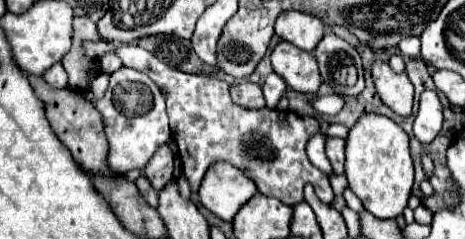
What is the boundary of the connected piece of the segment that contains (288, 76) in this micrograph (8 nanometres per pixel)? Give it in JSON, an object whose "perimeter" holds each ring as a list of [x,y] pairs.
{"perimeter":[[[278,42],[272,50],[272,70],[288,84],[288,88],[302,94],[316,94],[322,80],[318,64],[310,52],[298,50],[288,42]]]}

